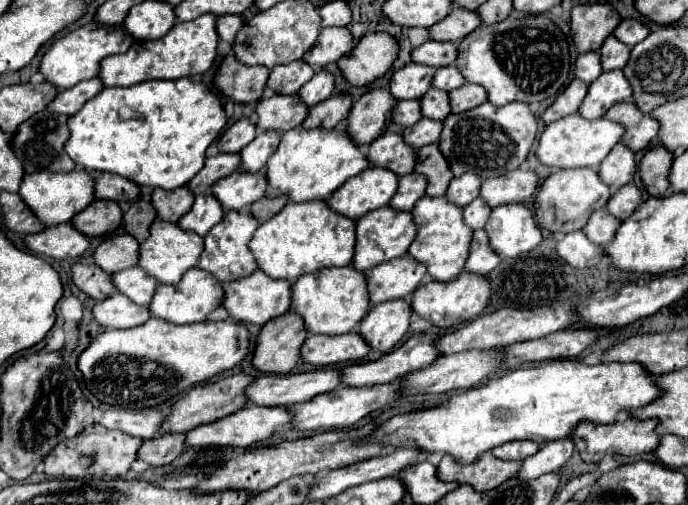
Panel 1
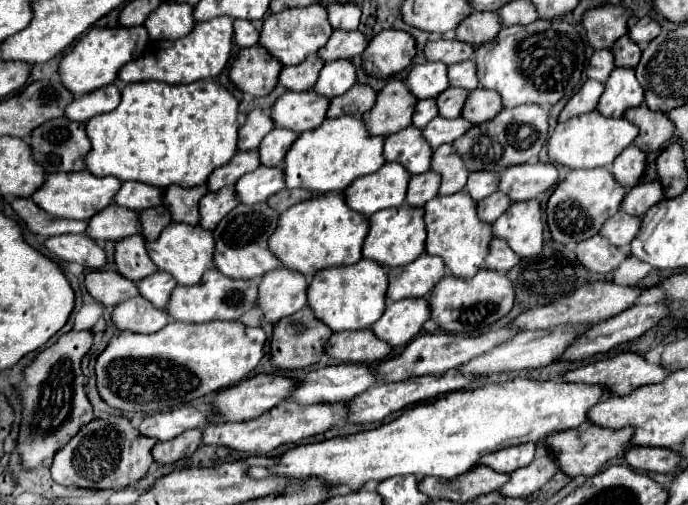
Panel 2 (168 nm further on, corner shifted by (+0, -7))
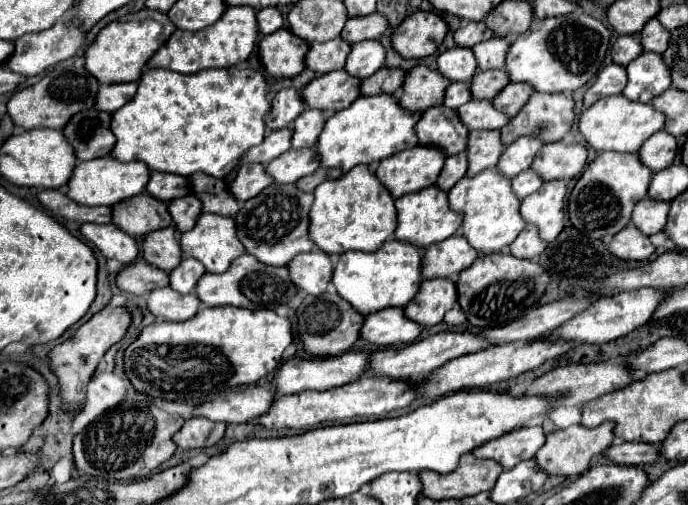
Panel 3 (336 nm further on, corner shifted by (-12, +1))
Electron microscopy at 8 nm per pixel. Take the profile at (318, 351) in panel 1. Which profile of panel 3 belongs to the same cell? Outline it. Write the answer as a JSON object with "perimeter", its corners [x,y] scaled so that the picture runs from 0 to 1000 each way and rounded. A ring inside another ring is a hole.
{"perimeter":[[[567,608],[538,620],[532,628],[532,640],[526,648],[526,671],[549,687],[590,683],[605,675],[616,651],[616,644],[605,644],[599,632],[587,628],[584,608]]]}

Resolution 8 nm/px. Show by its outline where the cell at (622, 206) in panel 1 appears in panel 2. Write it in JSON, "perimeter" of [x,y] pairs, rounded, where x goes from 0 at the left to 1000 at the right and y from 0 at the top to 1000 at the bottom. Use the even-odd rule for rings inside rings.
{"perimeter":[[[959,358],[927,362],[924,370],[919,370],[919,374],[910,382],[901,414],[904,414],[907,422],[913,422],[913,426],[933,430],[933,426],[936,426],[948,406],[953,406],[962,390],[965,390],[965,382],[962,382]]]}

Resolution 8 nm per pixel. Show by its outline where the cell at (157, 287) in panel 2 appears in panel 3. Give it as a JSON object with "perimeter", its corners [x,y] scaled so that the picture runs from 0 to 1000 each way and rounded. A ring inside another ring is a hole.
{"perimeter":[[[267,509],[265,521],[247,537],[247,568],[259,580],[282,580],[285,556],[299,541],[297,525],[279,509]]]}

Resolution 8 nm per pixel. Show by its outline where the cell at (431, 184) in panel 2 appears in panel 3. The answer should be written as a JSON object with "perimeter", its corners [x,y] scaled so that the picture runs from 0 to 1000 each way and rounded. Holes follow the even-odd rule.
{"perimeter":[[[666,303],[666,307],[654,307],[645,323],[645,335],[634,358],[634,366],[642,374],[642,378],[651,378],[663,366],[663,358],[669,358],[674,347],[677,347],[677,335],[680,335],[680,311],[677,303]]]}

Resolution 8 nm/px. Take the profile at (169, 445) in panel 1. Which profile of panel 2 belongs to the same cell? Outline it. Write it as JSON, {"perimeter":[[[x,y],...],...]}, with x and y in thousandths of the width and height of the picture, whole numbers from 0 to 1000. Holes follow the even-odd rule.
{"perimeter":[[[276,850],[276,853],[267,853],[262,857],[259,865],[247,869],[247,873],[235,873],[235,877],[227,877],[221,885],[221,905],[227,917],[233,921],[241,921],[241,917],[253,917],[259,909],[267,909],[267,905],[276,905],[285,885],[294,877],[291,873],[294,857],[291,850]]]}

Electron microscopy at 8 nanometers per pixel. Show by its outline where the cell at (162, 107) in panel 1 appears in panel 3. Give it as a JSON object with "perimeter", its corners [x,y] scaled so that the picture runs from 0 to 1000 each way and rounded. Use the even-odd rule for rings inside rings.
{"perimeter":[[[360,133],[302,137],[279,149],[265,149],[244,137],[215,137],[203,156],[203,176],[195,196],[163,228],[163,259],[172,275],[163,307],[174,319],[209,319],[221,339],[259,343],[270,350],[294,339],[308,350],[328,350],[363,291],[384,279],[384,232],[392,212],[387,152]]]}

